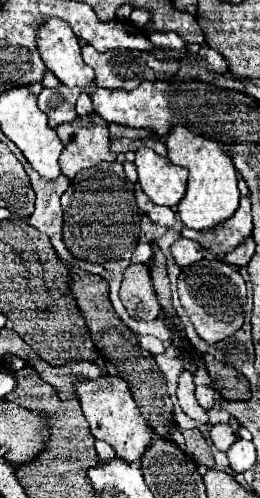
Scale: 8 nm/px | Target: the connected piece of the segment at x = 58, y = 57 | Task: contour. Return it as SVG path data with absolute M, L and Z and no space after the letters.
M49 18L45 22L45 26L41 26L39 32L37 32L37 48L39 48L39 54L41 54L47 70L51 70L65 86L81 90L79 100L77 100L77 114L81 114L81 116L93 114L93 102L89 98L89 88L93 86L95 74L93 74L93 68L83 62L79 40L73 34L73 30L69 28L69 24L63 22L61 18Z

